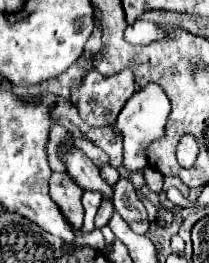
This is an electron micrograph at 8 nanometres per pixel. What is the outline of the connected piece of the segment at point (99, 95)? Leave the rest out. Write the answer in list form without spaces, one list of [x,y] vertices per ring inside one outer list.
[[[90,69],[78,87],[70,89],[70,101],[78,107],[80,117],[92,127],[112,127],[124,103],[136,91],[132,71],[106,77]]]

